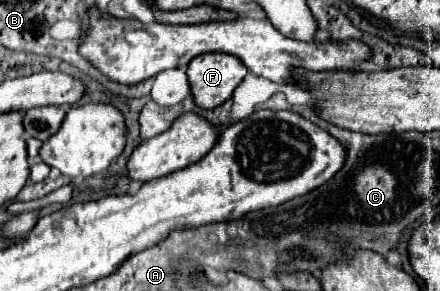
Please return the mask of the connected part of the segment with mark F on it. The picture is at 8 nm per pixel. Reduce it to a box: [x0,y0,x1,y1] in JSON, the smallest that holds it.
[188,54,248,108]

